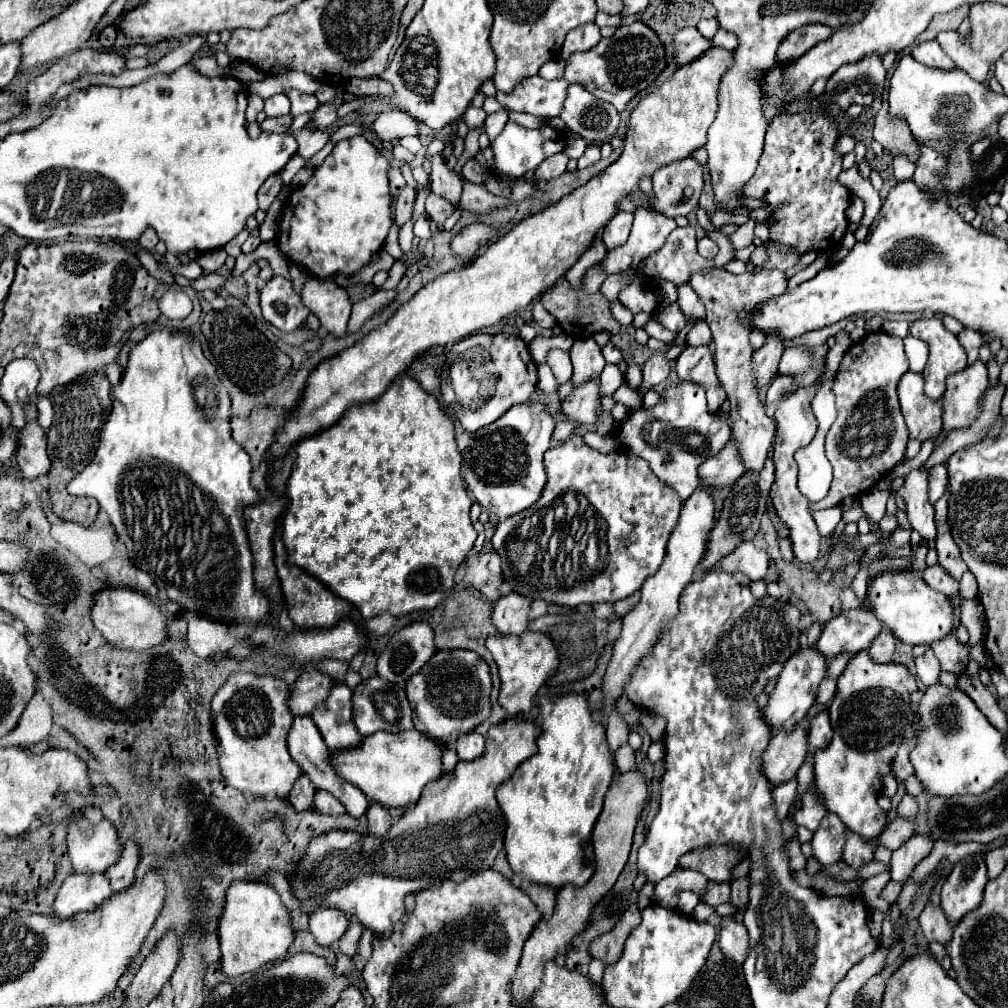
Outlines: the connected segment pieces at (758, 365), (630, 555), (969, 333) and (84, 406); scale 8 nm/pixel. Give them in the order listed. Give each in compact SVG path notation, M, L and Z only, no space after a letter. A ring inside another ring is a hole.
M767 335L767 343L753 353L751 369L755 369L755 385L759 391L767 383L771 383L773 377L777 375L777 365L779 365L783 349L785 347L783 347L783 341L779 337Z
M573 435L569 441L547 449L545 471L547 471L547 487L543 489L539 501L535 501L531 509L525 509L523 513L517 513L515 517L507 517L495 529L493 547L501 557L501 569L503 569L505 581L509 581L513 589L521 593L523 597L543 599L547 603L567 605L567 607L579 607L583 603L587 605L617 603L633 595L635 591L639 591L643 581L655 575L659 565L663 563L671 529L677 525L677 519L679 519L681 503L677 493L671 491L667 485L663 485L651 473L647 461L643 461L641 457L635 457L627 449L621 449L619 453L603 455L591 449L581 435ZM589 505L601 517L589 517ZM557 527L569 533L567 537L569 545L563 543L561 553L559 553L561 547L557 545ZM571 533L575 533L577 549L573 549L571 545L573 541Z
M961 329L957 333L957 339L959 343L963 345L963 349L967 351L967 357L969 357L969 365L979 357L979 347L981 347L981 341L983 337L979 337L979 333L975 333L973 329Z
M103 371L99 373L83 373L83 377L75 377L71 385L63 385L63 389L53 389L51 401L55 409L53 425L47 433L47 451L51 455L51 471L47 473L49 479L49 503L53 513L65 521L77 521L89 527L97 519L99 503L95 499L83 499L71 495L67 491L67 483L71 477L77 475L93 459L93 451L99 445L99 431L111 413L111 385Z

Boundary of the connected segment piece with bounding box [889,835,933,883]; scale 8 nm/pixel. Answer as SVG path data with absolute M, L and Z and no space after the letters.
M913 835L905 845L893 851L889 865L891 879L897 883L907 881L911 871L931 853L931 849L933 849L933 841L927 835Z

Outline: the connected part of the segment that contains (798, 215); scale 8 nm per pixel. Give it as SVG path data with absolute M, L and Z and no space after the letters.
M825 111L773 117L757 171L743 187L747 197L761 199L771 207L769 241L793 247L797 255L809 249L829 253L841 245L849 225L845 211L851 191L837 179L843 171L843 155L835 153L837 141L837 121Z

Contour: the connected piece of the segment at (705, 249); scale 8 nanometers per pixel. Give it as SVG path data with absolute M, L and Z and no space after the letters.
M703 237L703 239L699 239L697 241L697 247L699 247L699 255L701 257L705 257L705 259L713 259L715 255L717 255L717 243L715 241L711 241L709 237Z

